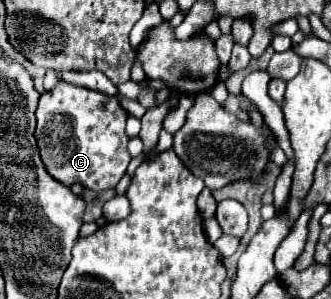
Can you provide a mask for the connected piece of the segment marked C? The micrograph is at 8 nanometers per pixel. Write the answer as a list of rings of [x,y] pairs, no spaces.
[[[60,81],[52,91],[40,95],[36,119],[38,127],[34,135],[40,157],[54,179],[64,185],[82,183],[94,191],[118,185],[130,163],[130,155],[126,151],[128,135],[124,131],[128,113],[116,97]]]

